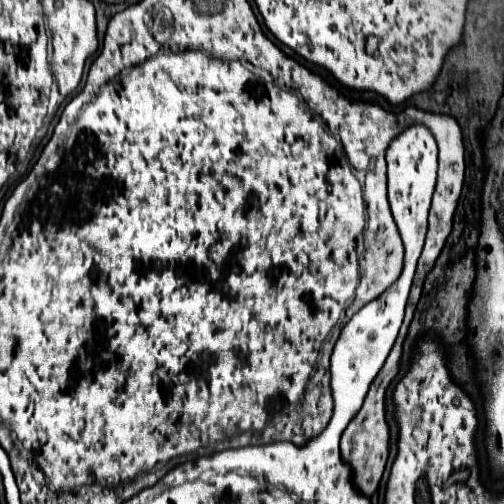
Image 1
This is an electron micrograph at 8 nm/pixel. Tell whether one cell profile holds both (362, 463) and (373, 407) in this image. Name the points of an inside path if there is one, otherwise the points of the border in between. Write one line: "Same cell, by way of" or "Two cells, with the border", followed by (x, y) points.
Same cell, by way of (361, 449)

